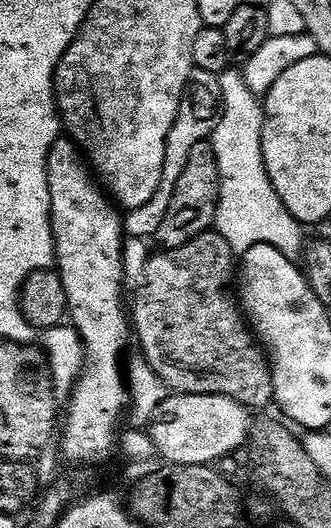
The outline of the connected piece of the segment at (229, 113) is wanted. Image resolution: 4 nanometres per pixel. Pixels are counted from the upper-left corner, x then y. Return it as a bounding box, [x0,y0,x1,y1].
[211,67,305,261]

